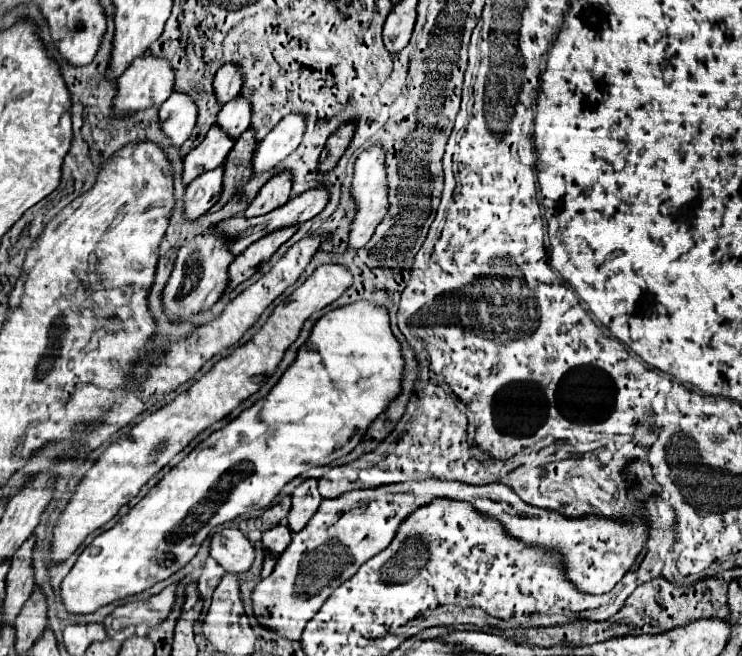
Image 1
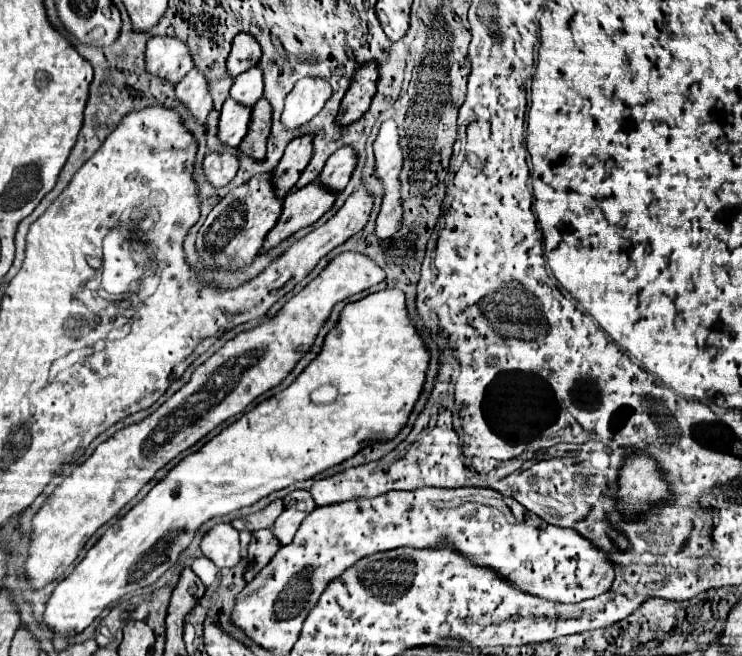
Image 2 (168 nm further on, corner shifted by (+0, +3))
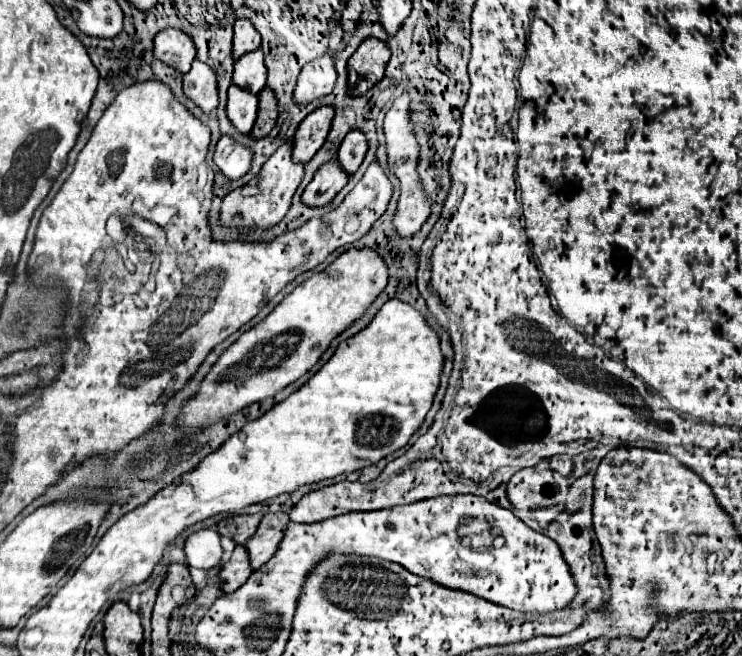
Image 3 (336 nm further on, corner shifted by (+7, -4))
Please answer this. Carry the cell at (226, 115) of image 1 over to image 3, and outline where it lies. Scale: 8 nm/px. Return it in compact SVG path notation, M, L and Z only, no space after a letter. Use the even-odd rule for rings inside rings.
M254 49L254 53L244 53L244 57L238 57L234 83L242 89L252 89L252 93L262 91L262 87L266 85L266 65L262 49Z

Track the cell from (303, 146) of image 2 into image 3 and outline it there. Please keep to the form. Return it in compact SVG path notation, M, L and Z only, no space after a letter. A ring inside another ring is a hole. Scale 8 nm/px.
M318 107L316 111L306 115L306 119L300 123L296 135L292 137L292 141L294 141L292 157L296 161L308 163L314 157L314 153L326 141L326 135L332 125L332 117L334 117L332 107Z

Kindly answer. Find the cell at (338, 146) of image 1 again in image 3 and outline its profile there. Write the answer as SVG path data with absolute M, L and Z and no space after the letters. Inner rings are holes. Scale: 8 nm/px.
M368 37L348 59L348 85L354 95L366 93L382 77L386 63L390 59L390 49L382 39Z

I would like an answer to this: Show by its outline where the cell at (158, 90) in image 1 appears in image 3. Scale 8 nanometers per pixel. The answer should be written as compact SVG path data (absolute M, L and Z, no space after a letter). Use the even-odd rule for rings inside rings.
M164 29L154 39L154 55L156 59L176 67L178 71L188 73L196 57L196 47L188 33L180 29Z

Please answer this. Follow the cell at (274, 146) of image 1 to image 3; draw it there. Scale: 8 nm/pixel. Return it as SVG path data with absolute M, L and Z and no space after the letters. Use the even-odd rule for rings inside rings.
M330 53L306 63L298 77L298 85L294 91L296 103L310 103L318 97L324 97L334 89L336 83L336 69L334 59Z

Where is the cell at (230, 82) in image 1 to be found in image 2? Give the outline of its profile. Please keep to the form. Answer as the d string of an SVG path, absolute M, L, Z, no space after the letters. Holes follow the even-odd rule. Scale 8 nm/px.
M239 34L233 40L233 48L227 58L227 70L235 78L237 74L243 74L243 70L255 66L259 58L261 58L261 48L255 42L255 38L251 38L249 34Z

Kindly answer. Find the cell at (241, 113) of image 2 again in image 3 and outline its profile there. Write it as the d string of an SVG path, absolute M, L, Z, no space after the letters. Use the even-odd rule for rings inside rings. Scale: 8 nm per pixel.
M232 83L228 89L226 111L228 111L228 119L240 133L250 133L258 113L258 95L248 89L240 89L238 85Z

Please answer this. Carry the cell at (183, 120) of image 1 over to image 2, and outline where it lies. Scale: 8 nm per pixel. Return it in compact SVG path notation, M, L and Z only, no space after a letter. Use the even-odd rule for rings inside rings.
M191 70L177 86L175 96L181 104L187 106L187 110L193 114L193 118L203 124L207 114L211 112L211 94L207 88L207 80L201 72Z

